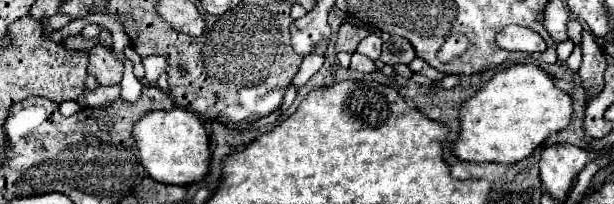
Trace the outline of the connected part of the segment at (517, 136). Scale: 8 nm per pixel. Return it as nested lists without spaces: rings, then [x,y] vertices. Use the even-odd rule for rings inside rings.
[[[513,64],[497,72],[481,90],[461,104],[461,132],[451,144],[453,154],[467,162],[513,164],[531,154],[571,122],[573,106],[567,92],[553,84],[553,76],[533,64]]]

